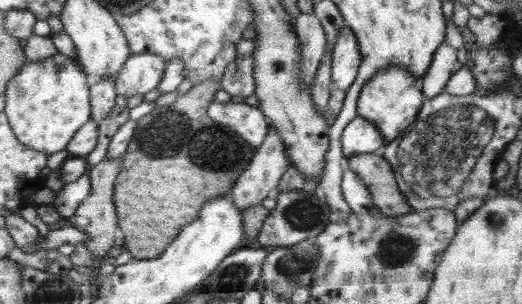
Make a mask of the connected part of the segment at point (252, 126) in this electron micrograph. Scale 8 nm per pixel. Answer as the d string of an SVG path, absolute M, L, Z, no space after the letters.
M212 101L207 114L213 120L232 128L258 151L266 141L270 123L263 111L246 103Z

